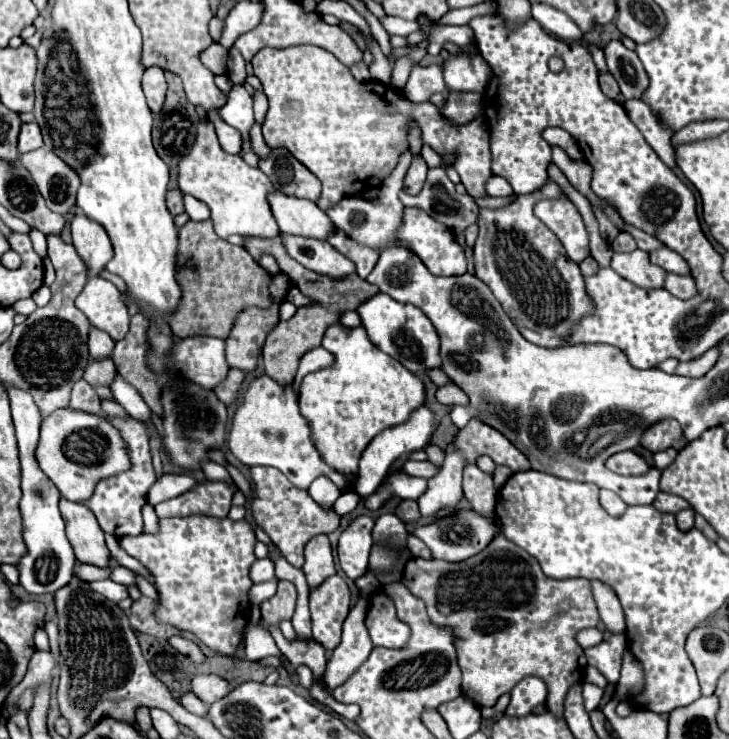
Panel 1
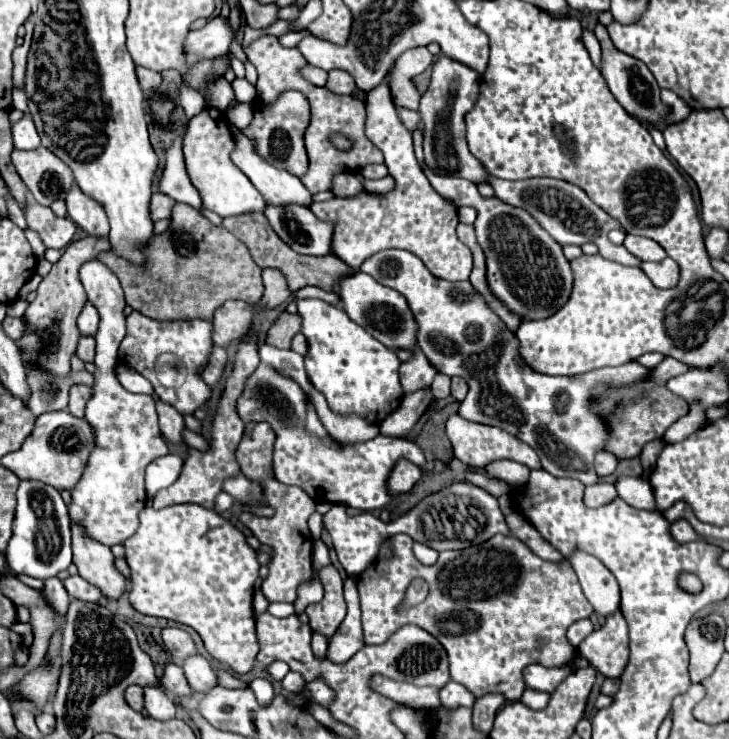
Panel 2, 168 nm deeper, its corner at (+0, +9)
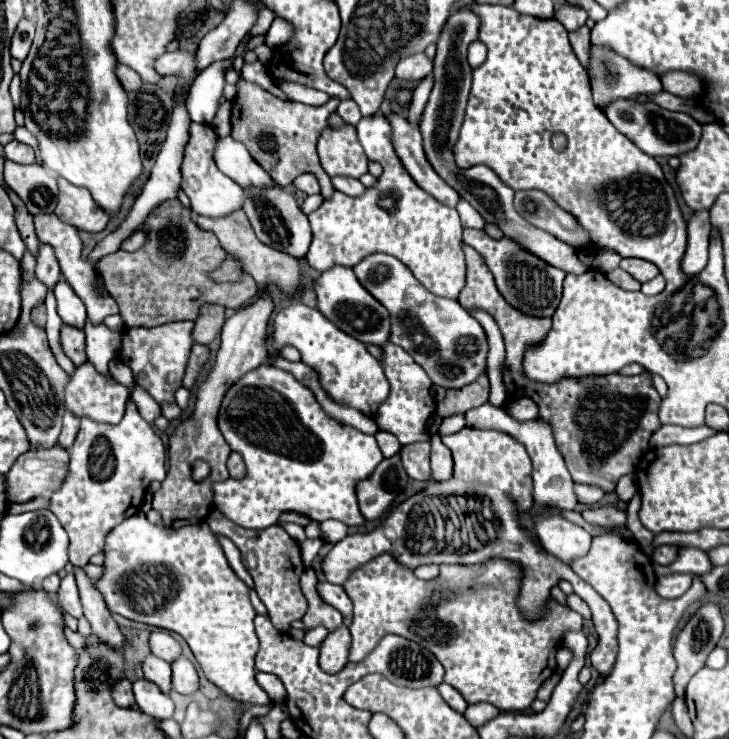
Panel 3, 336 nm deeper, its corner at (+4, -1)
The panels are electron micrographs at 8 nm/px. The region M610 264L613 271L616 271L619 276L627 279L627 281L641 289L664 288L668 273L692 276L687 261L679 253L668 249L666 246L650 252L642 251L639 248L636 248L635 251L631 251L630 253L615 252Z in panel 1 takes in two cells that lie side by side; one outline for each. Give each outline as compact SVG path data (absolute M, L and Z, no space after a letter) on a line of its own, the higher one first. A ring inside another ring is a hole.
M666 246L650 251L650 261L652 264L663 267L668 273L692 276L687 261L679 253L668 249Z
M639 248L630 253L615 252L610 264L619 276L641 289L664 288L668 272L651 263L650 252Z

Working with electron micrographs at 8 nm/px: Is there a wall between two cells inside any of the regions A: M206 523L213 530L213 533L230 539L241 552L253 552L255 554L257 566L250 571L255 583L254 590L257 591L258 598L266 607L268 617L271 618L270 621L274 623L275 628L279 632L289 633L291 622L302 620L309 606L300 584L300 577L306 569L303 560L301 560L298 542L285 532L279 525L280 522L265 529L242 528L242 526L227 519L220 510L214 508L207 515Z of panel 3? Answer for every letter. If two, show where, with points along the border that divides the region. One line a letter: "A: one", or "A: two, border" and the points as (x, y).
A: one

